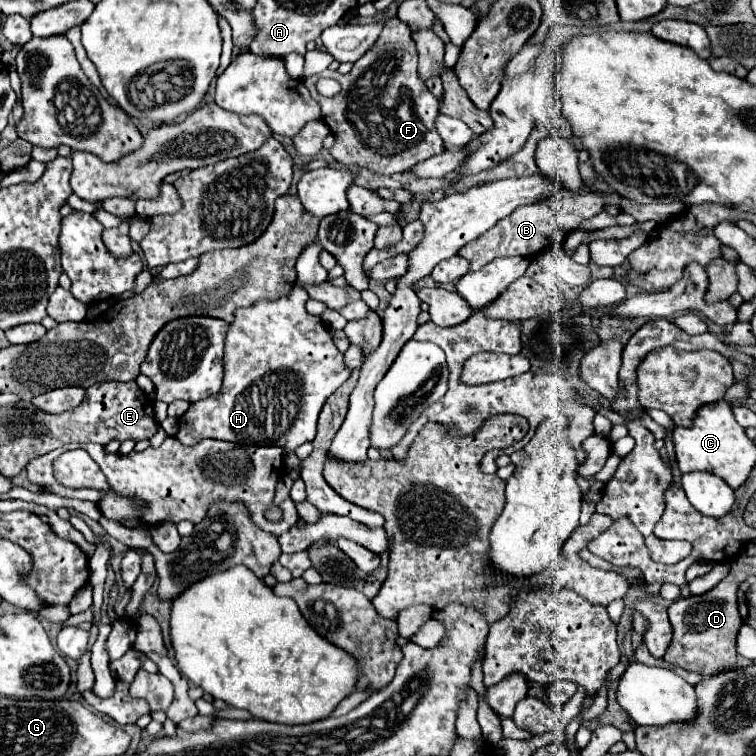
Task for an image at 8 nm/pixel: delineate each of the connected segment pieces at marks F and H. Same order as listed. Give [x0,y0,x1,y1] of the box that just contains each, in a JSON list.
[[303,18,445,176],[177,286,351,452]]

